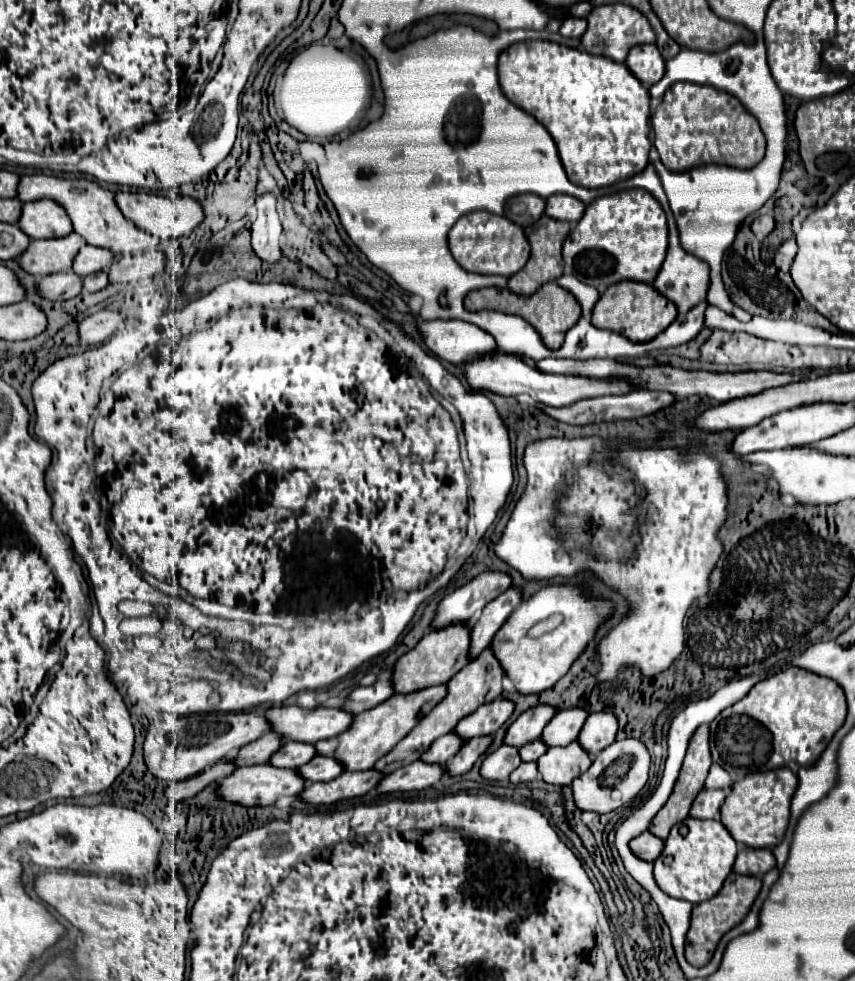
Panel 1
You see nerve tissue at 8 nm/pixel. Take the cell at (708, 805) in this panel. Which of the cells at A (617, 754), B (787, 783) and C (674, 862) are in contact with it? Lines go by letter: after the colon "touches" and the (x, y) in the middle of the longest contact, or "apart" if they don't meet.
A: apart
B: touches (722, 804)
C: touches (703, 818)

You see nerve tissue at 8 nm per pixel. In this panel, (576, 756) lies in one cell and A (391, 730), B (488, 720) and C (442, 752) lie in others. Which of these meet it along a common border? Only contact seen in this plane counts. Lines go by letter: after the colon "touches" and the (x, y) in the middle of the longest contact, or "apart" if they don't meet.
A: apart
B: apart
C: apart

